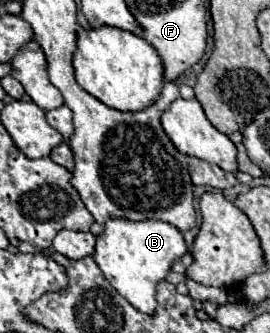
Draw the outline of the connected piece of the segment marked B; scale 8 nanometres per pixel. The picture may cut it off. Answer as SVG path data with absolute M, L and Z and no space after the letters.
M108 218L108 222L104 224L104 232L96 236L94 260L120 296L124 296L136 310L152 314L156 308L156 284L168 276L172 262L184 254L186 244L182 232L176 230L176 226L172 224L160 220L132 222L126 218Z

